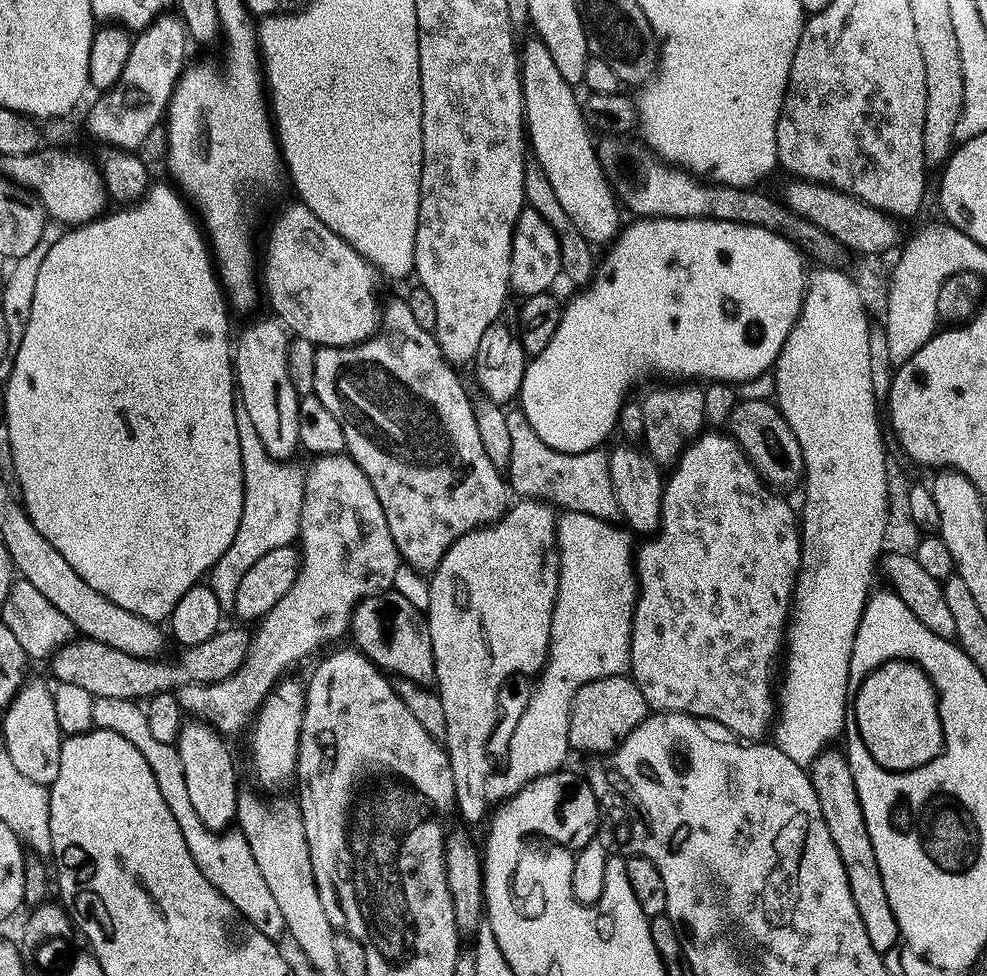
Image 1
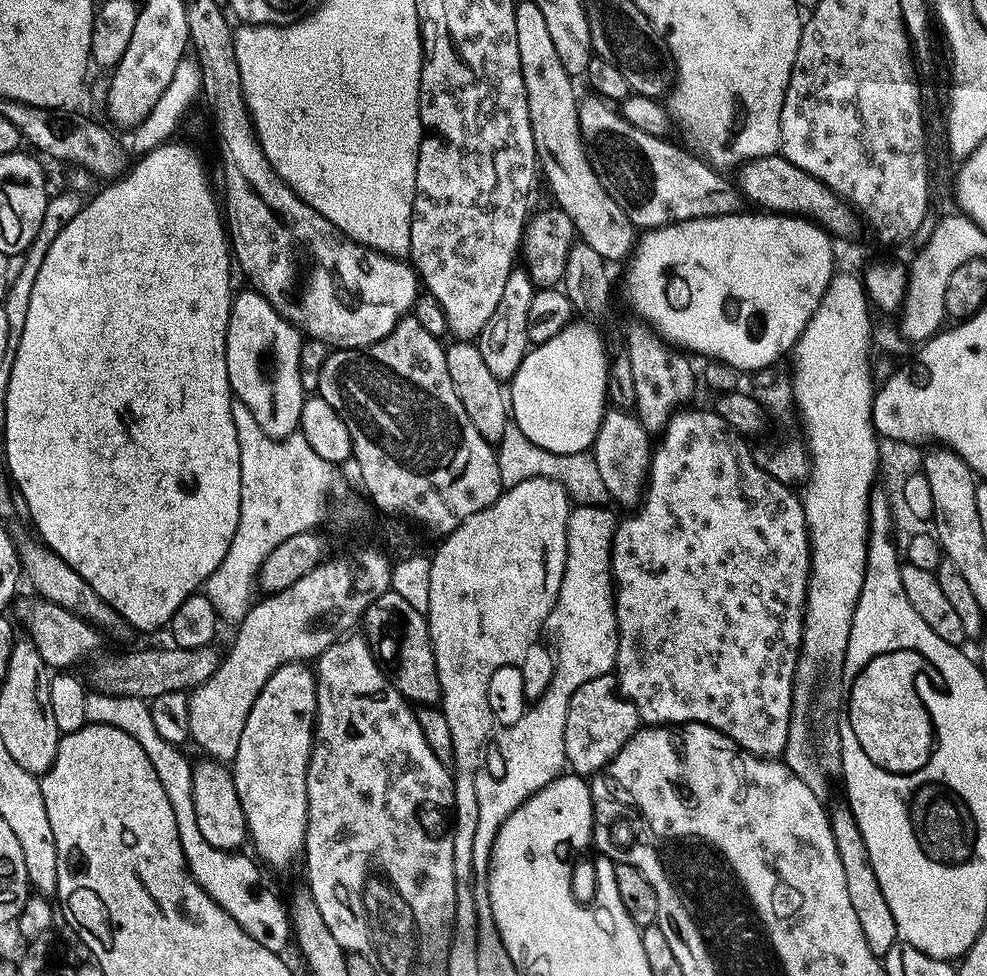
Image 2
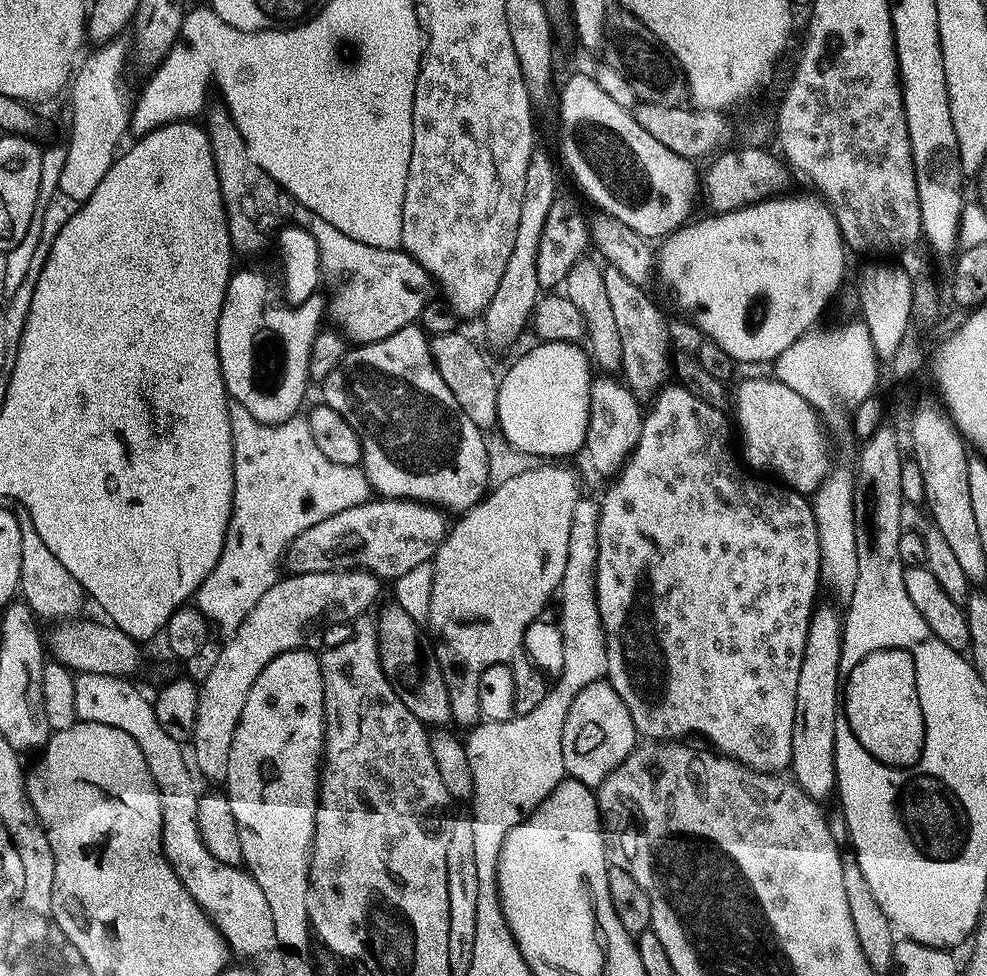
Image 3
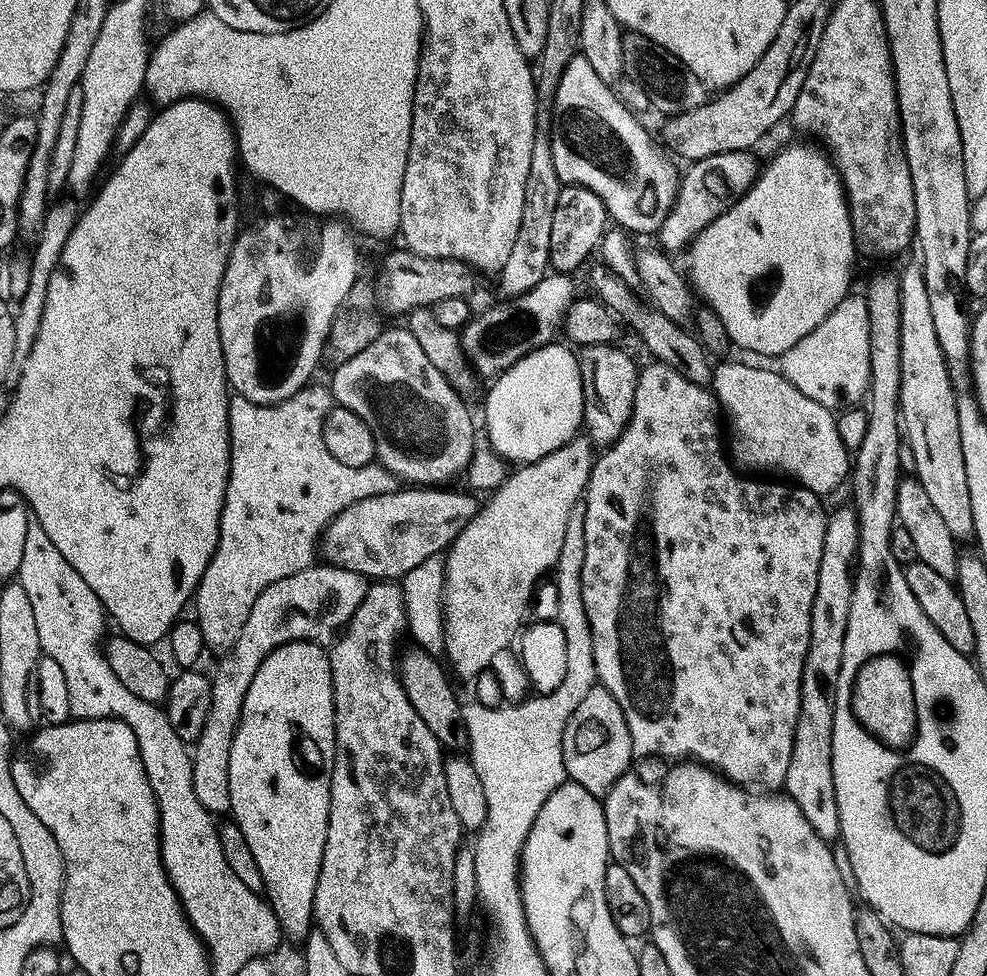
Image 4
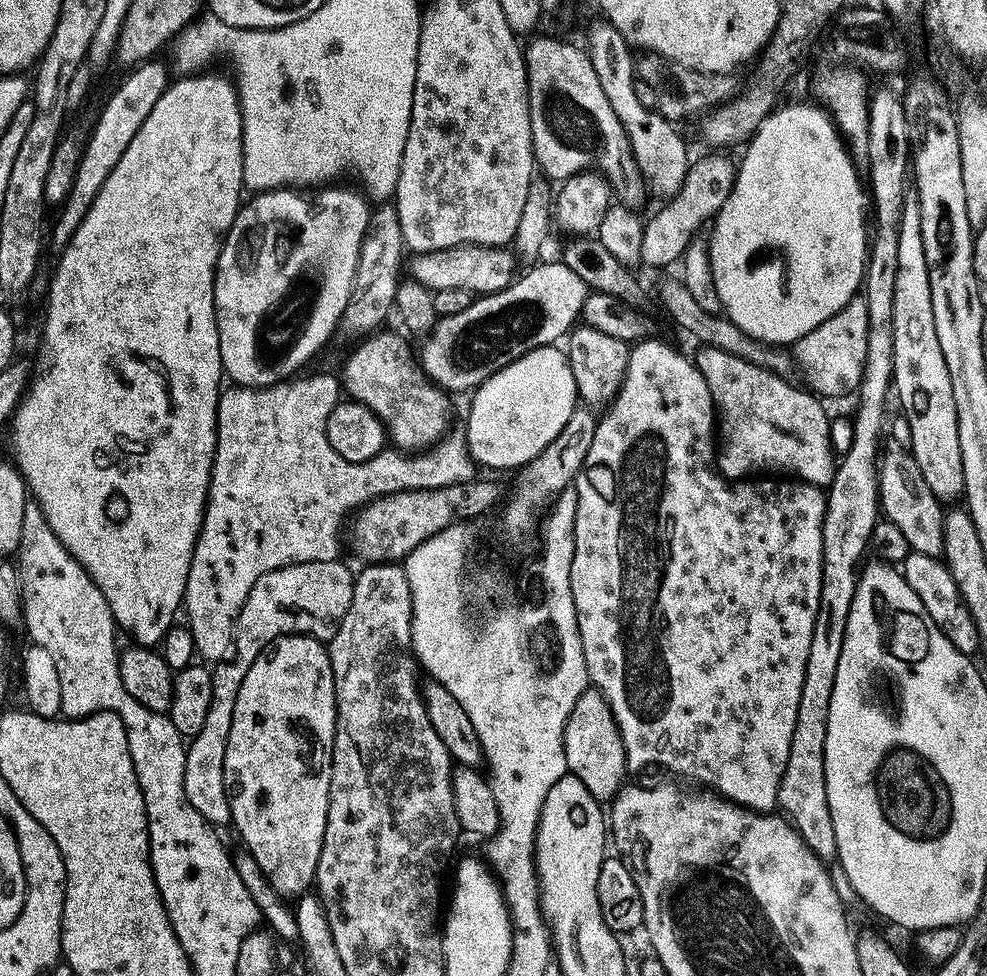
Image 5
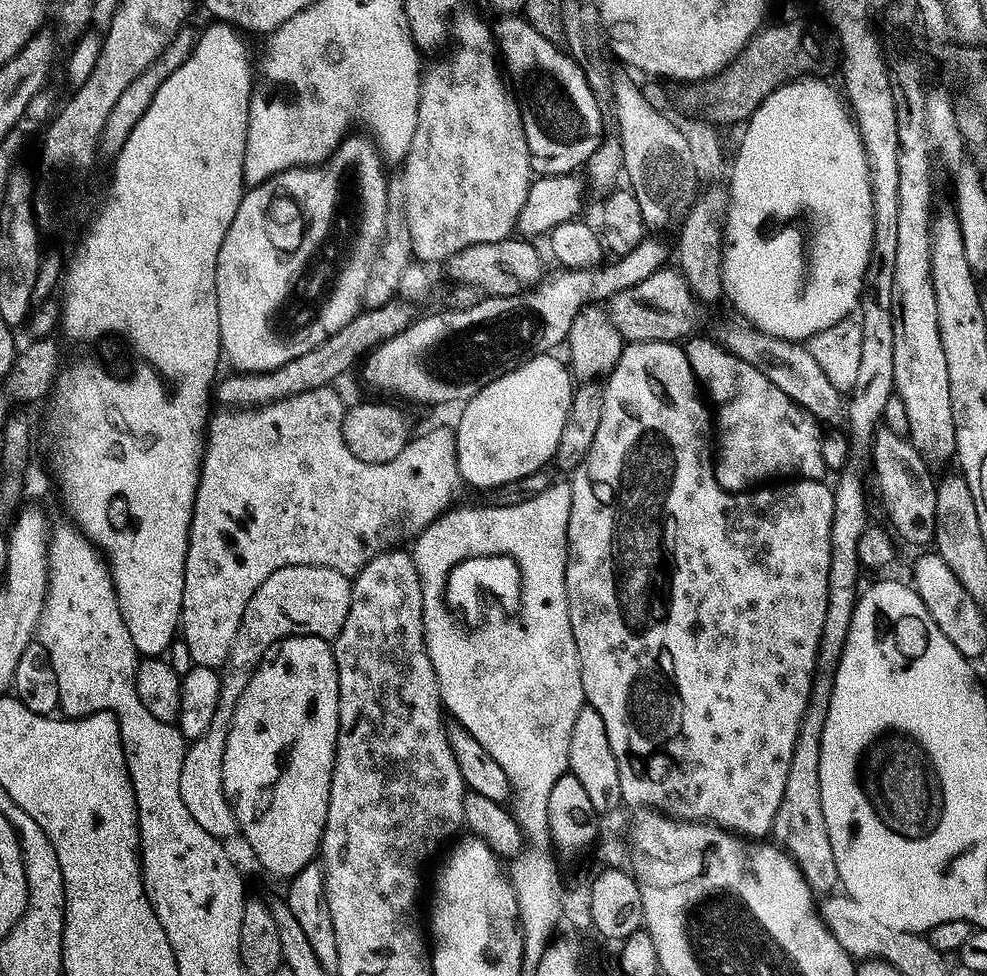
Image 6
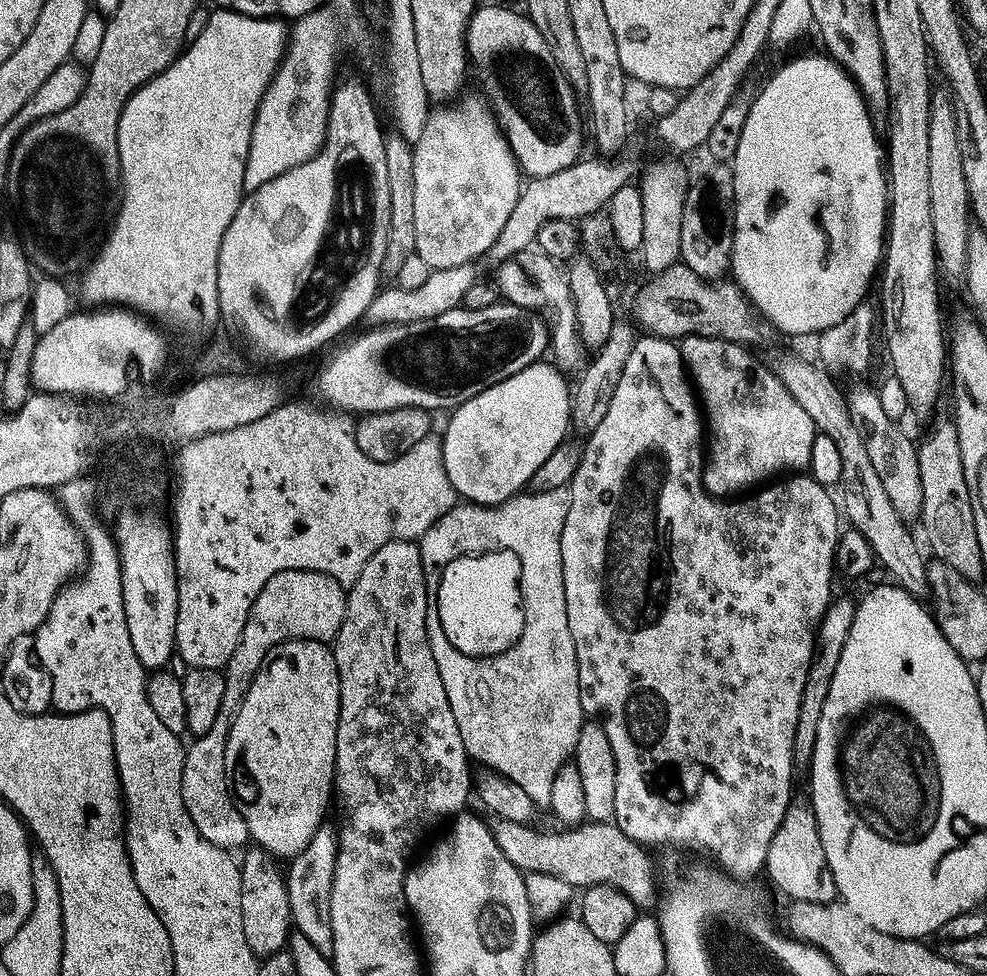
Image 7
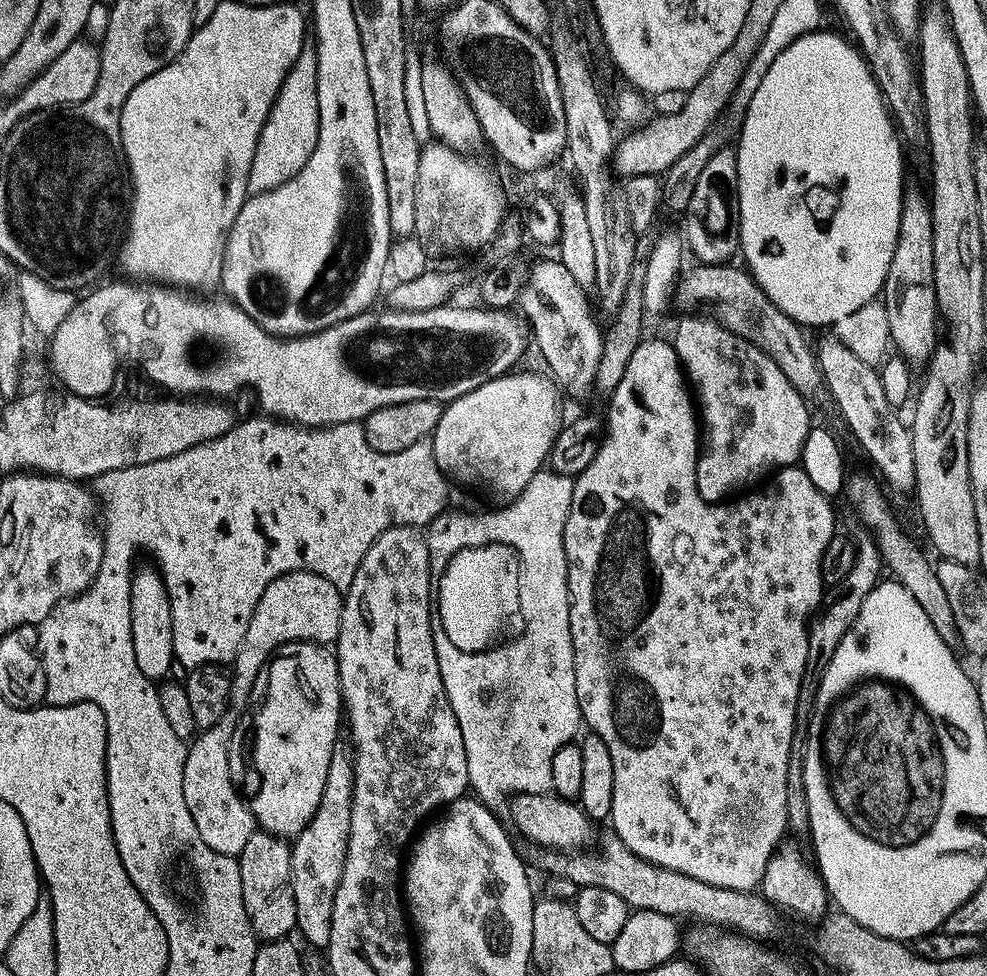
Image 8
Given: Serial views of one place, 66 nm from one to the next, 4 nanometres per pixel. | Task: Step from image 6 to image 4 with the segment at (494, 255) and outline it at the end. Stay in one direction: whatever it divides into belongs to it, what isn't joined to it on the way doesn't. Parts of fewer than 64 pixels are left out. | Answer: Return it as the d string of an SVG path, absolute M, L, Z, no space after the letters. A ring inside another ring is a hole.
M401 250L385 258L380 268L380 280L375 281L376 298L385 313L409 314L416 308L431 309L432 304L442 302L442 298L467 297L476 279L477 273L460 260L439 260Z

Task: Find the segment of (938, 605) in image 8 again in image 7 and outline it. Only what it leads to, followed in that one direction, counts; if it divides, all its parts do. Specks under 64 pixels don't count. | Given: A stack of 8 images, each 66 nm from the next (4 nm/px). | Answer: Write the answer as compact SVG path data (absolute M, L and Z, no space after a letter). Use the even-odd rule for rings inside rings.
M776 348L773 352L763 353L762 359L768 369L782 382L782 386L790 390L790 394L802 406L802 410L810 414L817 433L829 435L834 440L842 460L838 488L844 493L838 496L838 500L842 505L843 519L866 538L879 567L884 567L893 576L889 577L899 587L906 589L911 596L927 597L929 595L928 564L920 553L915 538L908 533L909 525L898 514L898 510L894 510L894 502L890 502L886 489L882 487L882 481L878 478L878 473L870 463L870 454L866 454L864 436L860 433L860 427L856 425L848 409L845 389L839 388L832 381L834 376L831 371L819 363L811 364L804 356L795 356L792 352L783 352L782 349Z

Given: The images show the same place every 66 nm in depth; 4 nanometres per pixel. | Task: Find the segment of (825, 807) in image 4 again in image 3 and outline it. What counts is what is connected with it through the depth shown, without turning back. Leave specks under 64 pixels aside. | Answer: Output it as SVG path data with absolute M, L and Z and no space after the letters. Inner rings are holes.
M821 603L813 611L806 634L806 650L802 654L802 670L798 670L798 690L794 710L794 734L792 735L792 762L790 776L797 788L811 800L823 802L833 799L836 790L836 716L840 712L840 655L844 641L844 621L841 609Z

